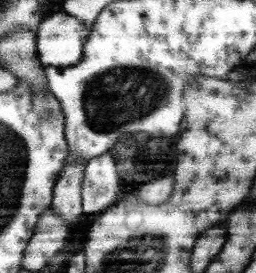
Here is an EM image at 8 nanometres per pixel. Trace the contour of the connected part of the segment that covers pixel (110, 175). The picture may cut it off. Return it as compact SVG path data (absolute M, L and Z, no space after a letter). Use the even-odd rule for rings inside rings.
M109 152L89 160L82 186L83 214L97 214L119 200L121 178Z

